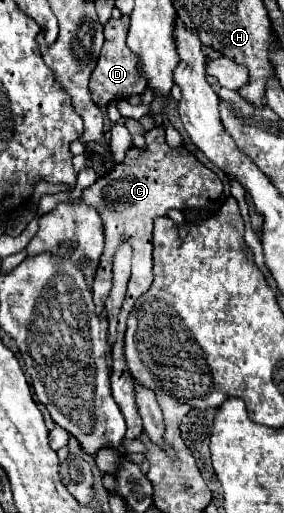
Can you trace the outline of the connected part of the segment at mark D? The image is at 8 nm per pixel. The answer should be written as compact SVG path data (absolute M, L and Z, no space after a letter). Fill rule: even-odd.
M121 16L117 20L111 18L105 24L105 44L103 44L103 50L99 54L97 66L95 66L95 70L91 74L91 82L89 82L93 102L99 106L107 106L109 102L123 100L133 94L143 94L147 88L147 82L143 82L143 78L139 78L139 62L135 62L135 54L131 54L131 50L125 44L127 30L129 30L129 16Z

